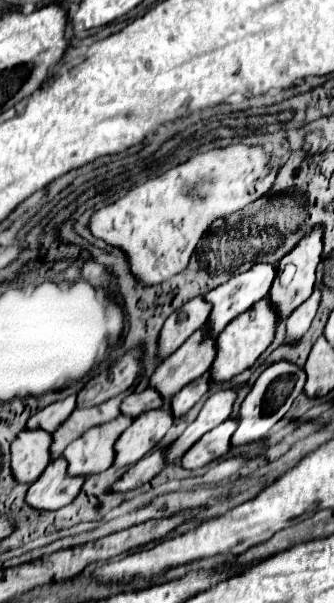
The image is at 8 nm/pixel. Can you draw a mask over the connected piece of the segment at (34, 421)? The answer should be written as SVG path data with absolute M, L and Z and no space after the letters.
M70 395L64 401L56 401L52 405L44 407L36 415L32 415L32 419L28 419L26 429L30 429L30 431L44 429L48 433L56 431L70 417L70 413L74 411L74 403L76 403L76 395Z

